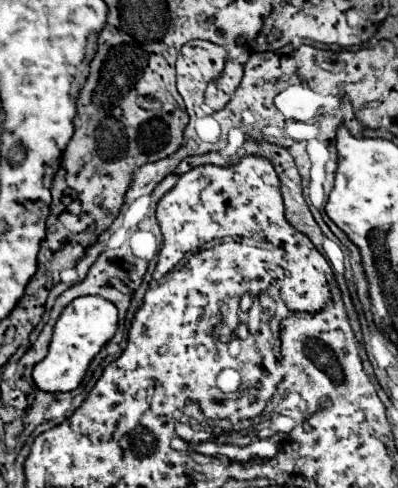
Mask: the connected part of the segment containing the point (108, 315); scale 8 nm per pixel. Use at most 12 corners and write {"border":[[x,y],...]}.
{"border":[[77,297],[53,329],[33,379],[73,391],[115,335],[117,307]]}

